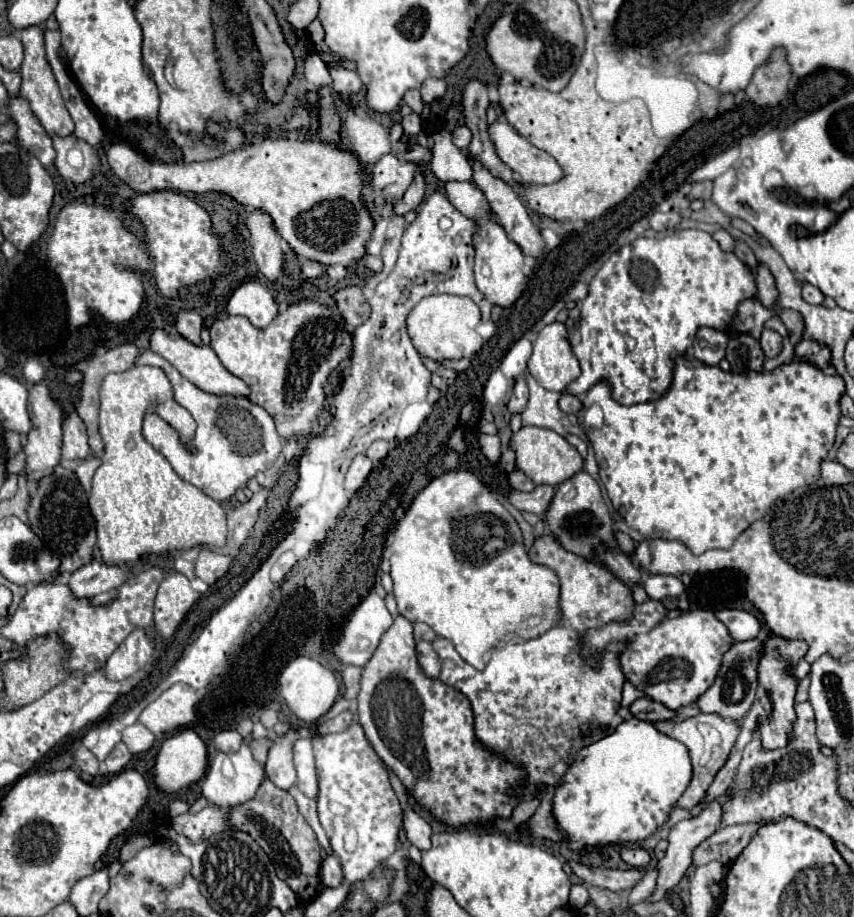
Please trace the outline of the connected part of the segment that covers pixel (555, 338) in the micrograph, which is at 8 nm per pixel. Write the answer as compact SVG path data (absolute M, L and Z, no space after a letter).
M555 321L539 331L527 369L539 385L551 391L563 391L579 377L579 361L571 351L563 323Z

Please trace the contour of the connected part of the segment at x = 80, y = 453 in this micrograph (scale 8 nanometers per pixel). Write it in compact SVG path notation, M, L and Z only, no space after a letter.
M71 411L63 421L63 441L61 441L61 457L63 459L85 459L89 455L87 433L81 417Z

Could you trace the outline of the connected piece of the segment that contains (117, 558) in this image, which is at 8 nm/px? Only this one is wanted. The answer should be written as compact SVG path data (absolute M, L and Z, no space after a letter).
M131 367L121 373L109 373L101 387L99 387L99 435L103 437L105 449L101 455L101 465L93 475L93 487L89 493L89 509L97 523L97 545L101 549L103 561L109 565L119 563L133 563L143 555L151 553L179 553L185 549L193 549L197 545L209 545L209 547L225 547L227 543L227 511L223 511L223 505L213 501L211 497L203 495L201 489L185 483L169 465L169 461L157 453L141 435L141 421L143 413L149 405L157 405L157 413L171 423L183 437L183 441L189 441L195 431L195 421L191 415L175 405L173 401L173 389L167 381L165 373L159 367Z

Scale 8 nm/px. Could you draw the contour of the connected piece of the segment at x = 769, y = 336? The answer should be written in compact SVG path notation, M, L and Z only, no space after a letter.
M763 329L763 333L761 333L761 349L763 349L763 353L767 355L767 357L775 357L779 351L781 351L781 335L779 333L775 333L775 331L771 331L771 329Z

